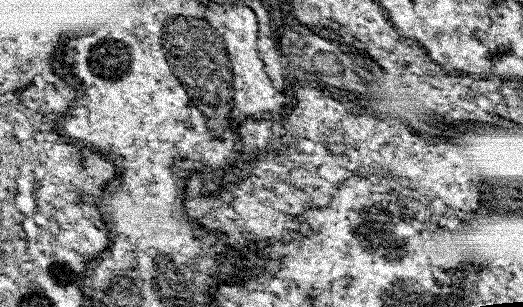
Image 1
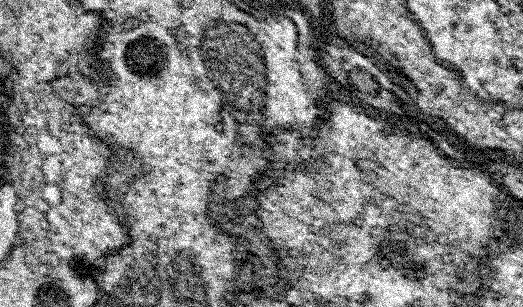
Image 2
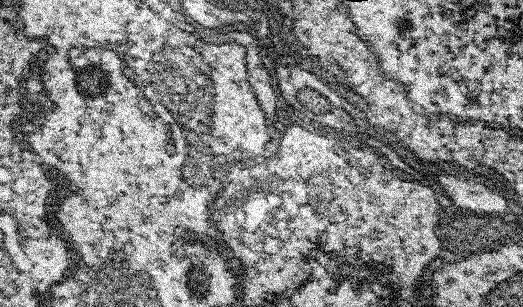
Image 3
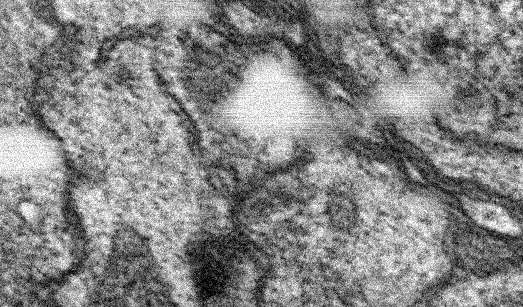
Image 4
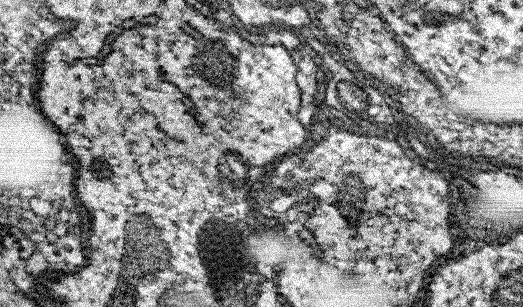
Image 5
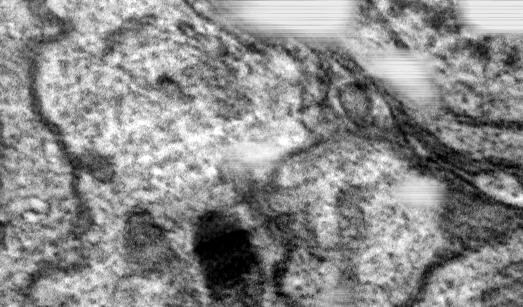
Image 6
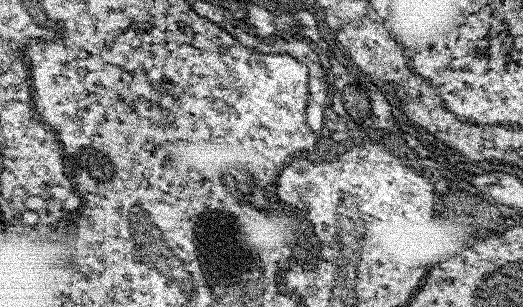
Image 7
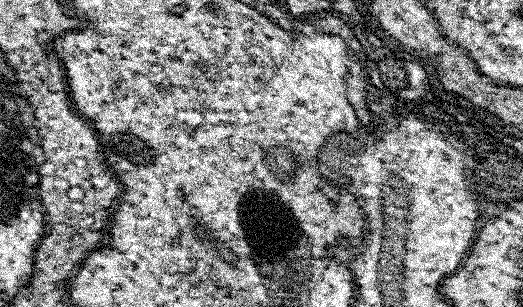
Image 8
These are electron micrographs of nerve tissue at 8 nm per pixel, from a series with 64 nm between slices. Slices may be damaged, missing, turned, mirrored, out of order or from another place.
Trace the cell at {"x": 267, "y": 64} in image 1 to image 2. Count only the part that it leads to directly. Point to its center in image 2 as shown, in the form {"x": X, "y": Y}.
{"x": 316, "y": 83}

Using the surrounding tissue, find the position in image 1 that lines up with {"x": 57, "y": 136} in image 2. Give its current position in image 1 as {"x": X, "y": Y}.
{"x": 28, "y": 145}

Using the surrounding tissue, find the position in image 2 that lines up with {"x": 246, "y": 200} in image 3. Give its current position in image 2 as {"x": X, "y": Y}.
{"x": 293, "y": 180}

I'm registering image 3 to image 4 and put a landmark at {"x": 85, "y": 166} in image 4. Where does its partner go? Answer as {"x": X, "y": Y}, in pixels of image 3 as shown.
{"x": 62, "y": 176}

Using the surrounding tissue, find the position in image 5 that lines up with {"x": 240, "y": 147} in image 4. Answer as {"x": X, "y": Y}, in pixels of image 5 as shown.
{"x": 247, "y": 132}

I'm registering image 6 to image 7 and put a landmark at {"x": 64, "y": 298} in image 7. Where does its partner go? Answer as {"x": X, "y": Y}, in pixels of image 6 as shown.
{"x": 64, "y": 298}

